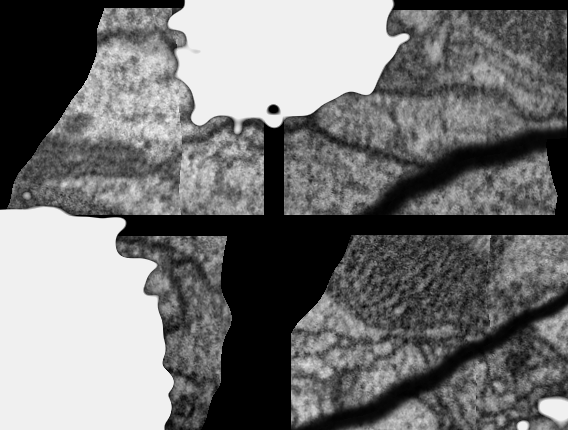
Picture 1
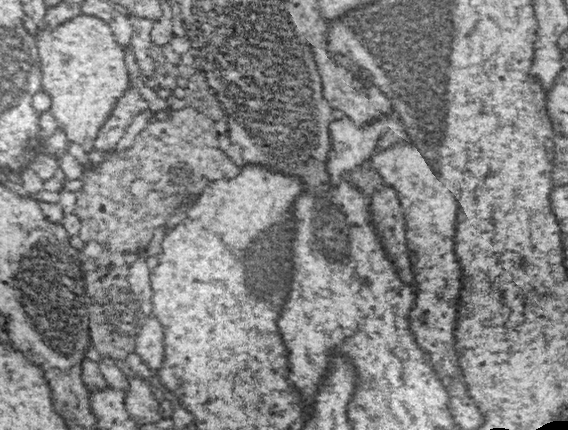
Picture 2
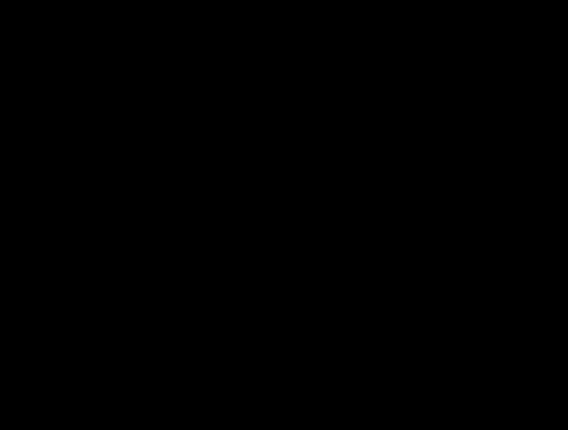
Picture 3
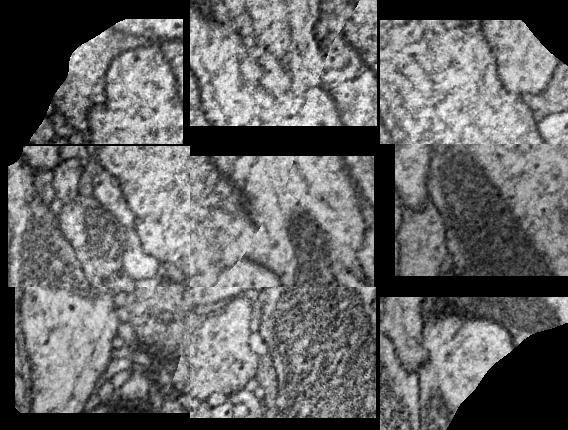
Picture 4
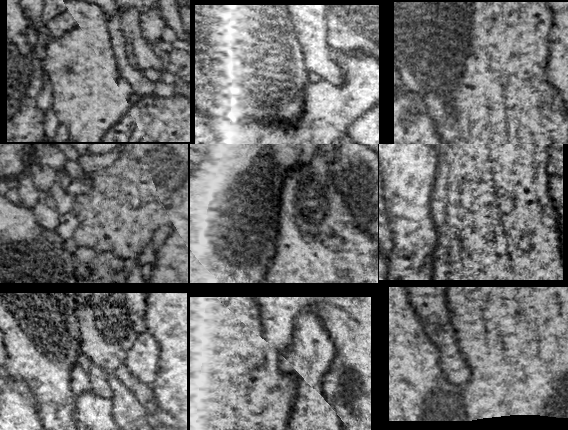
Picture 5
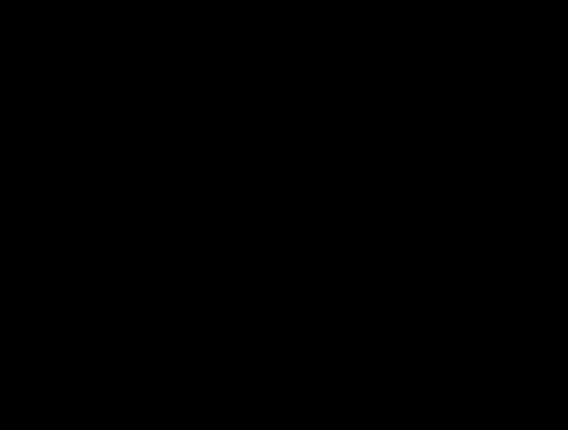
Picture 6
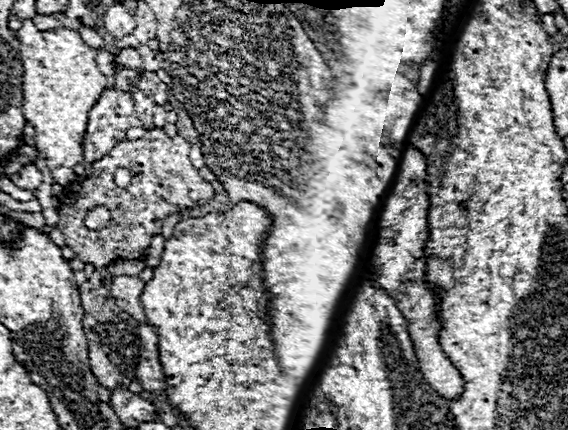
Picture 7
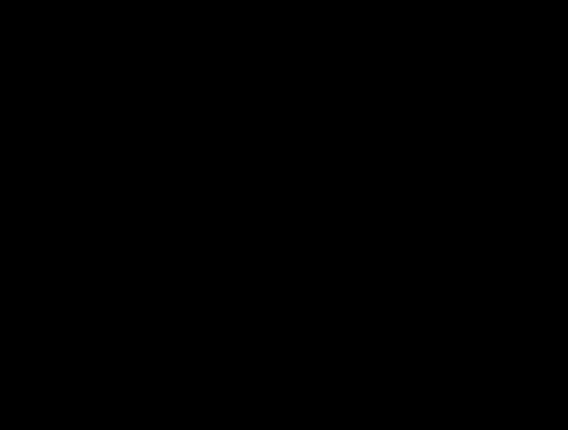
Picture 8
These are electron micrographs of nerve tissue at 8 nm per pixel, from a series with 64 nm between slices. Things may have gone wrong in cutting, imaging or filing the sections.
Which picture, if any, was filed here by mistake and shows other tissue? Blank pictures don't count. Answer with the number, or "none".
none

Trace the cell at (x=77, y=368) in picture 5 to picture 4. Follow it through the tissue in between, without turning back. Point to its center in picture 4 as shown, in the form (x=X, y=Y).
(x=43, y=181)

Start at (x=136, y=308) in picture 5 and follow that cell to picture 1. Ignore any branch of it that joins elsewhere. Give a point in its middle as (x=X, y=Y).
(x=541, y=375)

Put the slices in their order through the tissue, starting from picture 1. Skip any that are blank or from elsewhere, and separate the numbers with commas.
1, 7, 4, 2, 5

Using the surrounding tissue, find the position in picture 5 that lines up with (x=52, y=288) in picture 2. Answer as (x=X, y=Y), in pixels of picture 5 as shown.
(x=45, y=302)

